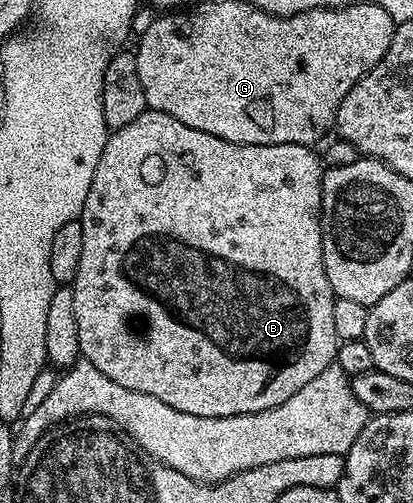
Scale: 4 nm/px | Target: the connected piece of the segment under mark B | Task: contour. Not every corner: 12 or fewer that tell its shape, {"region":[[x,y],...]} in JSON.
{"region":[[111,132],[80,354],[194,417],[336,361],[311,146]]}

